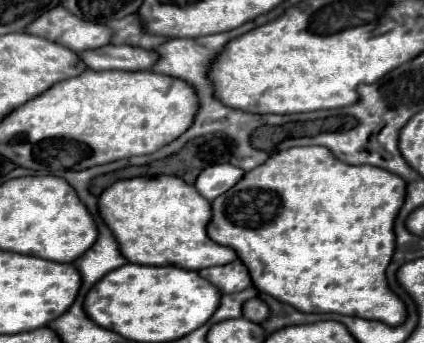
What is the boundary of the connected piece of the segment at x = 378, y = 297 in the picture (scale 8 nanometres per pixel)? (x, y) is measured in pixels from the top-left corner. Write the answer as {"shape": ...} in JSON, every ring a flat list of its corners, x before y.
{"shape":[[291,147,285,151,277,151,275,155,271,155,263,165,247,171,241,181,237,185,233,185,229,191,225,191,223,195,219,195,217,199,211,201,211,221,207,225,207,235,211,241,231,247,237,257,243,261,243,265,249,271,249,277,253,281,253,287,257,287,259,293,271,295,281,303,287,303,291,307,295,307,297,311,303,313,341,313,341,315,357,315,363,319,377,319,381,323,389,323,389,325,397,325,405,321,405,305,401,303,401,299,387,287,387,279,385,279,385,269,391,261,393,255,393,247,395,247,395,235,393,235,393,221,403,205,405,199,405,181,385,169,373,167,373,165,347,165,341,163,337,159,333,159,333,155,329,153,329,149,325,147]]}

